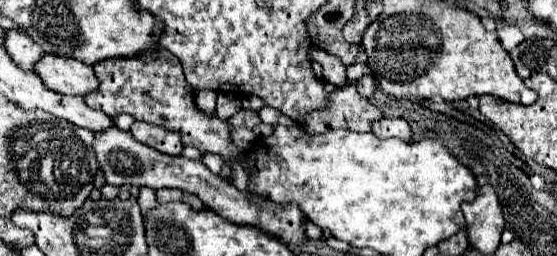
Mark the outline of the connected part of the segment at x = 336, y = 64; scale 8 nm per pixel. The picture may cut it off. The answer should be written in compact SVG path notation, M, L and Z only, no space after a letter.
M312 49L312 59L318 61L322 67L324 67L324 81L334 85L336 89L348 85L348 79L346 79L346 67L342 65L340 59L328 55L328 53L322 53L318 49Z

